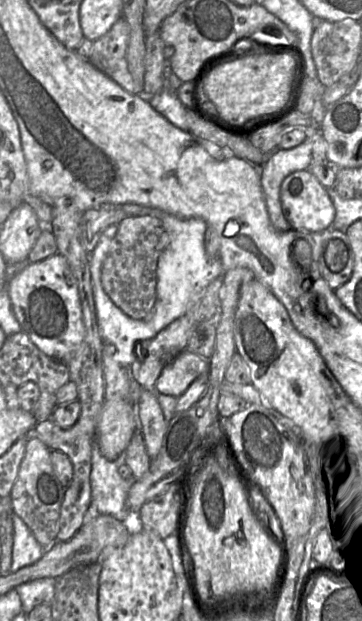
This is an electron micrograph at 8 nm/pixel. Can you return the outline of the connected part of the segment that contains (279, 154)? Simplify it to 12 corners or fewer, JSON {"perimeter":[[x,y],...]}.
{"perimeter":[[310,138],[277,148],[259,168],[272,226],[292,229],[282,211],[280,189],[312,160]]}

